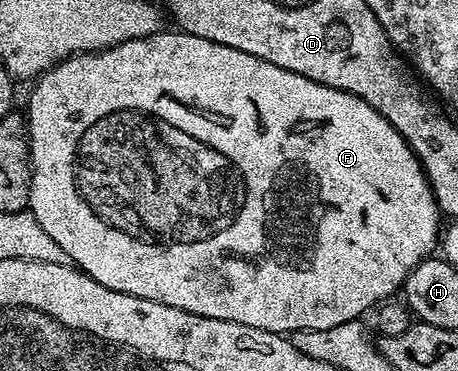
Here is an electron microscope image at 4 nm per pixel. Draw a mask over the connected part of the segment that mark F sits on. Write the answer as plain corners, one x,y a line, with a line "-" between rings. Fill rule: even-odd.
163,29
148,37
140,37
132,41
124,41
115,47
103,51
87,51
80,55
71,55
69,59
55,63
51,71
38,76
33,84
34,92
30,95
30,113
28,112
30,137
31,191
28,210
34,215
39,226
48,233
52,240
64,249
68,259
78,270
92,277
100,285
108,289
116,289
120,293
128,293
132,297
144,297
164,305
172,305
176,309
184,309
200,317
212,317
220,321
236,321
240,325
248,325
252,329
272,331
276,335
285,336
292,331
304,329
332,329
332,325
344,325
363,318
366,310
377,308
378,304
389,300
403,290
410,271
416,265
435,254
440,243
440,212
434,190
426,179
424,169
416,157
416,153
404,141
404,137
384,118
368,101
356,97
347,91
332,89
328,85
320,85
320,81
312,81
300,73
292,73
288,69
280,69
280,65
272,65
260,57
252,57
252,53
240,53
240,49
232,49
228,45
220,45
216,41
208,41
204,37
196,37
181,29

